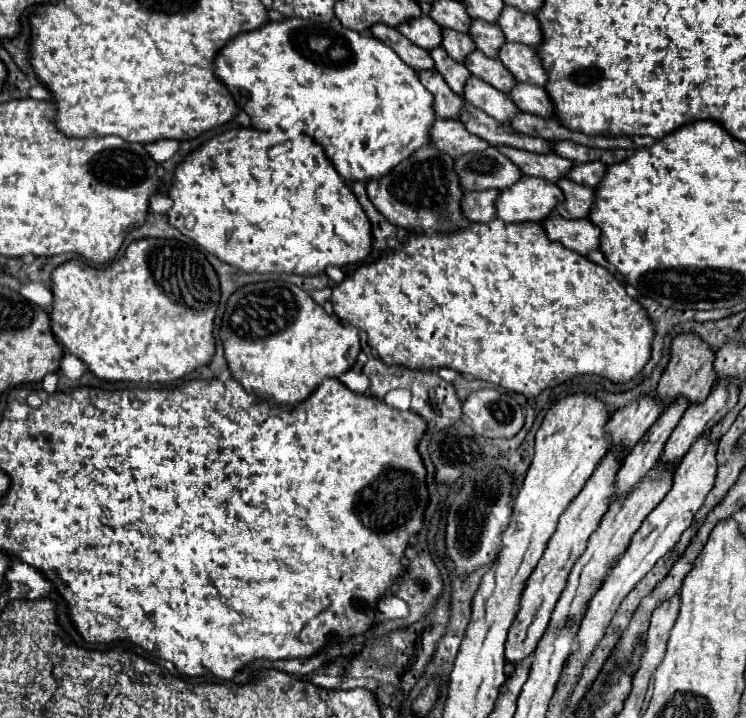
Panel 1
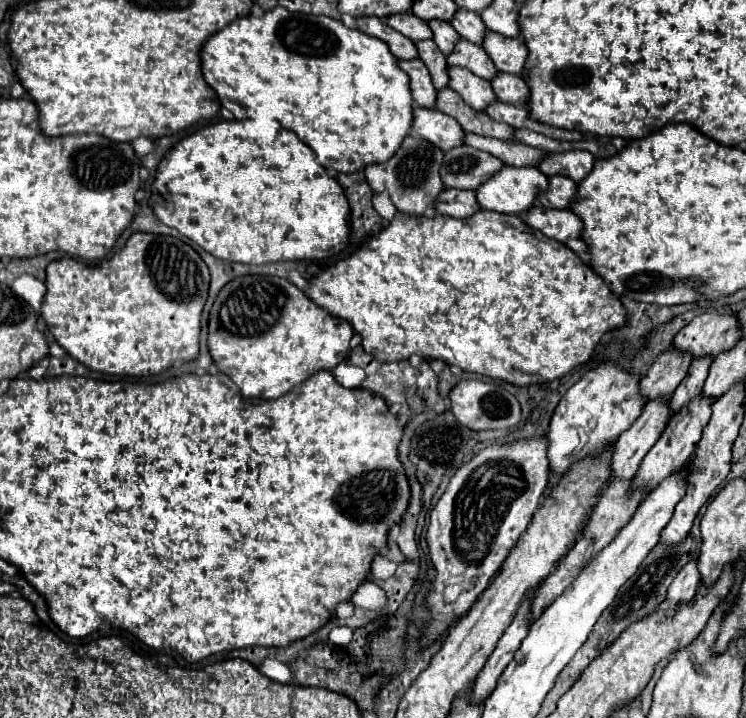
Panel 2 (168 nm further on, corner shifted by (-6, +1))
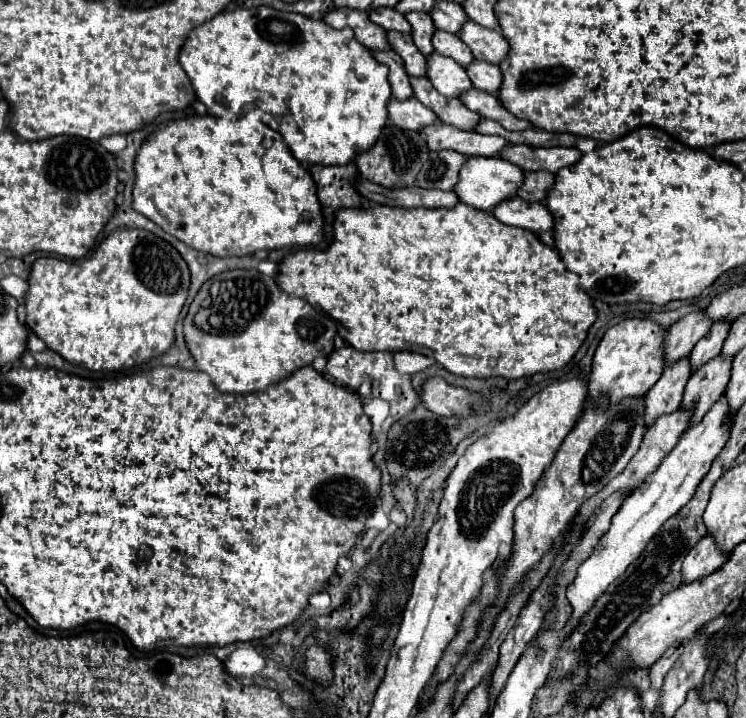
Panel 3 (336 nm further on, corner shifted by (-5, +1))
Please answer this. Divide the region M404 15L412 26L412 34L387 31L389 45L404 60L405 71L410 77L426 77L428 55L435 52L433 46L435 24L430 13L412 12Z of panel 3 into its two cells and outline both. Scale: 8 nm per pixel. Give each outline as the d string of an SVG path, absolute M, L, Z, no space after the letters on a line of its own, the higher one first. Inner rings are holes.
M412 12L404 15L412 26L412 37L417 48L422 54L433 54L433 33L436 32L436 27L430 13Z
M387 31L387 39L389 39L392 50L397 51L398 56L404 60L405 71L410 77L426 77L428 55L422 54L417 48L412 34Z

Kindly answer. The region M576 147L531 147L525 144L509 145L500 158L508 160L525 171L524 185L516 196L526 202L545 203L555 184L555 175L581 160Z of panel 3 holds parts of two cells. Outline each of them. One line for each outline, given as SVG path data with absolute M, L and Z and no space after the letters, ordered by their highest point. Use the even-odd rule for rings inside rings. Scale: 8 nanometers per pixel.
M525 144L509 145L500 158L508 160L523 171L547 170L556 175L559 170L573 166L581 160L576 147L531 147Z
M547 170L525 171L524 185L517 190L516 196L523 198L526 202L545 203L549 190L555 184L555 175Z

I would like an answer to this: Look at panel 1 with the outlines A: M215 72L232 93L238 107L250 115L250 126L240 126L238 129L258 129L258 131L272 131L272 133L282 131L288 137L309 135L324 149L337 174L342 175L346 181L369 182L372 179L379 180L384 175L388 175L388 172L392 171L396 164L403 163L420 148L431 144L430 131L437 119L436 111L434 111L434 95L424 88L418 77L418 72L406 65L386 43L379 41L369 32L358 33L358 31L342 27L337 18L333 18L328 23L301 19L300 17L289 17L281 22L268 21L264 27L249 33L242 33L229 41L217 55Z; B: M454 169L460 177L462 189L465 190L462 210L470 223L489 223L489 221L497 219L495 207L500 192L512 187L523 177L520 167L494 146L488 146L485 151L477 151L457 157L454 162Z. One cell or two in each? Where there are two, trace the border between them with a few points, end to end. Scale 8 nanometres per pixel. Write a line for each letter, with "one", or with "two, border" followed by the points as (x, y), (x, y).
A: one
B: two, border (465, 191), (478, 191), (487, 188), (495, 188), (500, 191)

